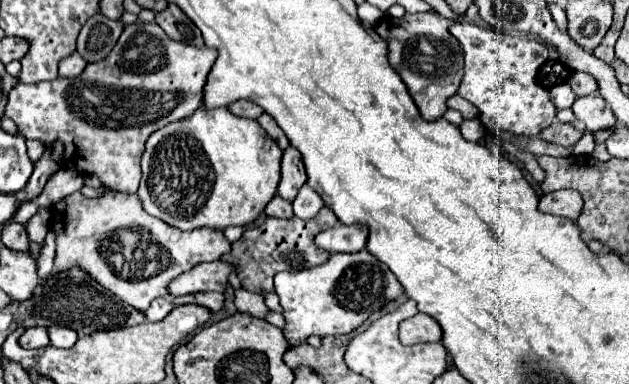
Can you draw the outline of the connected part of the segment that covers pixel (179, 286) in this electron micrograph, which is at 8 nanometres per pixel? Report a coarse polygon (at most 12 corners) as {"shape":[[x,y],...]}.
{"shape":[[200,263],[170,283],[172,295],[224,291],[236,265]]}

